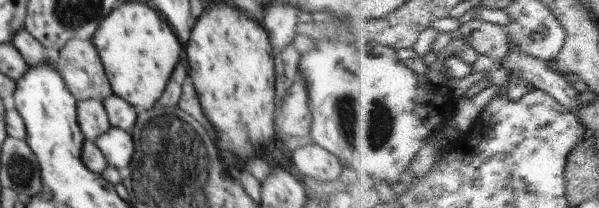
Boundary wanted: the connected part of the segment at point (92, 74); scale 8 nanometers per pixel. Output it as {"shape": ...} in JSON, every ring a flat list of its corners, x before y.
{"shape":[[91,39,69,40,56,54,55,68,77,101,107,99,113,90]]}

